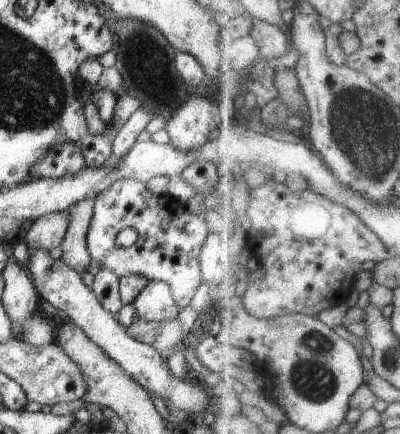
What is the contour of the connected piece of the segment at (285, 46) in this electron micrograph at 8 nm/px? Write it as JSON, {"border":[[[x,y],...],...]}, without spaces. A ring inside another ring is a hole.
{"border":[[[255,19],[252,35],[257,39],[263,56],[269,60],[285,56],[291,48],[292,40],[289,40],[280,25]]]}

